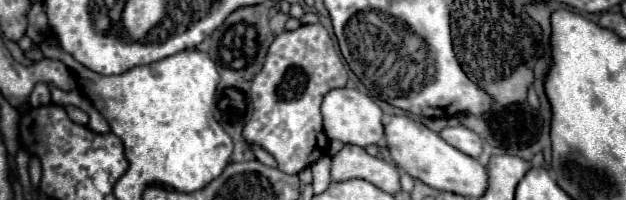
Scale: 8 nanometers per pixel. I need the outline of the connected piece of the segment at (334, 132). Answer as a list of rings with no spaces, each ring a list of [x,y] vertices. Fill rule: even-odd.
[[[332,89],[324,95],[322,101],[322,119],[324,119],[324,133],[328,139],[338,139],[342,143],[352,143],[358,147],[374,145],[384,137],[384,125],[382,125],[382,109],[364,93],[358,89]]]

